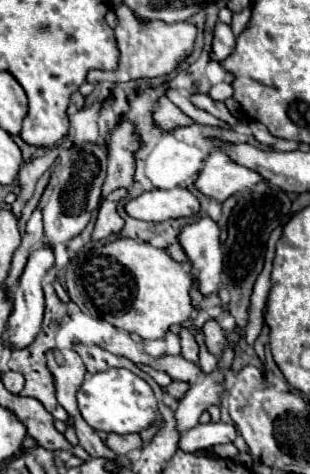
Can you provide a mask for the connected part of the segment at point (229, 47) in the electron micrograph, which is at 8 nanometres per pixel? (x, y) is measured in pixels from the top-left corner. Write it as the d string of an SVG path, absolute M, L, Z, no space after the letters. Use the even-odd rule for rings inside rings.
M218 23L214 29L214 43L212 43L210 59L222 63L228 55L232 55L234 47L236 47L236 39L232 35L232 29L224 23Z

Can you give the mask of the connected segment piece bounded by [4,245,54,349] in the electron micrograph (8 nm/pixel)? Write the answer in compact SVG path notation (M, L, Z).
M42 245L40 249L32 251L30 259L28 259L28 265L18 281L18 285L14 287L14 309L12 309L12 315L8 319L8 329L4 333L4 341L10 345L10 347L28 347L32 343L32 339L36 339L36 335L40 333L40 327L42 327L42 315L44 315L44 293L42 293L42 279L44 275L48 273L48 269L54 265L54 251L46 245Z

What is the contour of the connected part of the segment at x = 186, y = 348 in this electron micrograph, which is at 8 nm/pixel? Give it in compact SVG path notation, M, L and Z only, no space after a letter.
M182 327L182 329L180 329L180 341L182 341L182 357L188 359L190 363L196 363L200 347L198 347L192 331L188 331L186 327Z

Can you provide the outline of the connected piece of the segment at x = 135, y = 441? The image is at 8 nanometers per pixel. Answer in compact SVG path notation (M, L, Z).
M110 433L108 435L108 441L106 441L106 445L114 451L114 453L118 453L118 455L126 455L128 451L132 451L132 449L142 449L142 439L140 439L140 435L116 435L116 433Z

